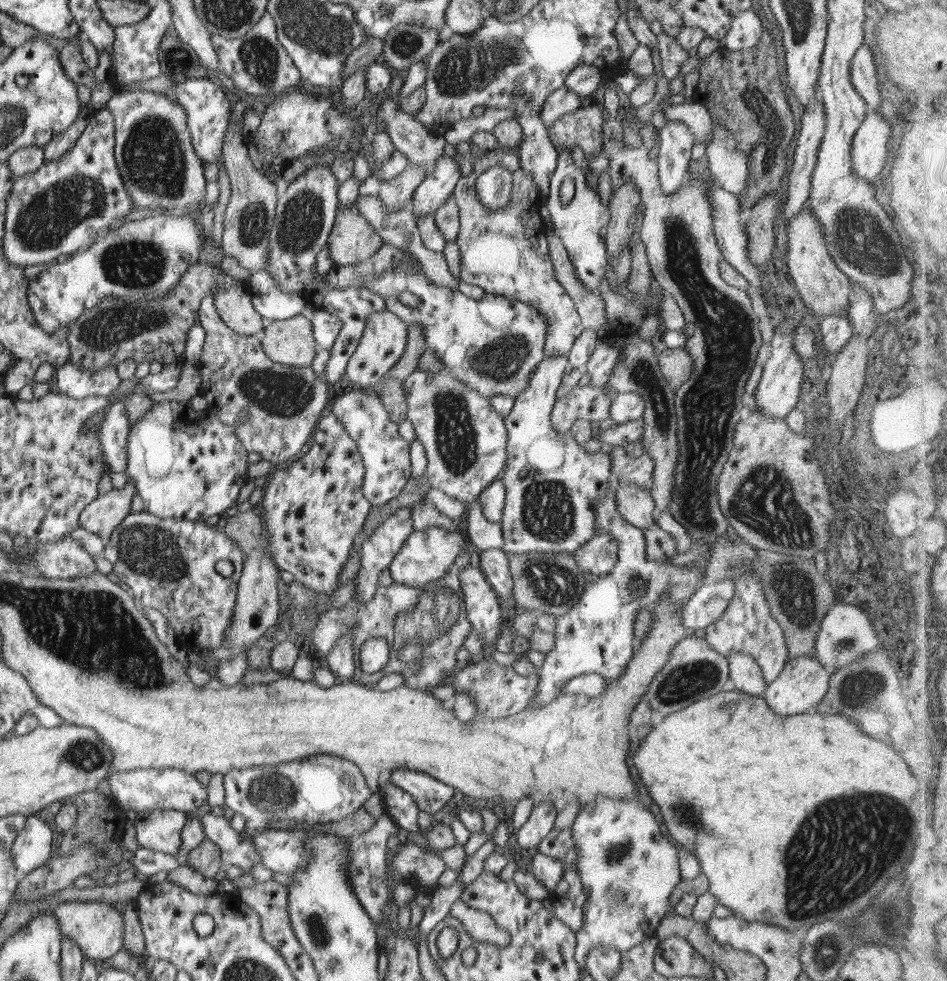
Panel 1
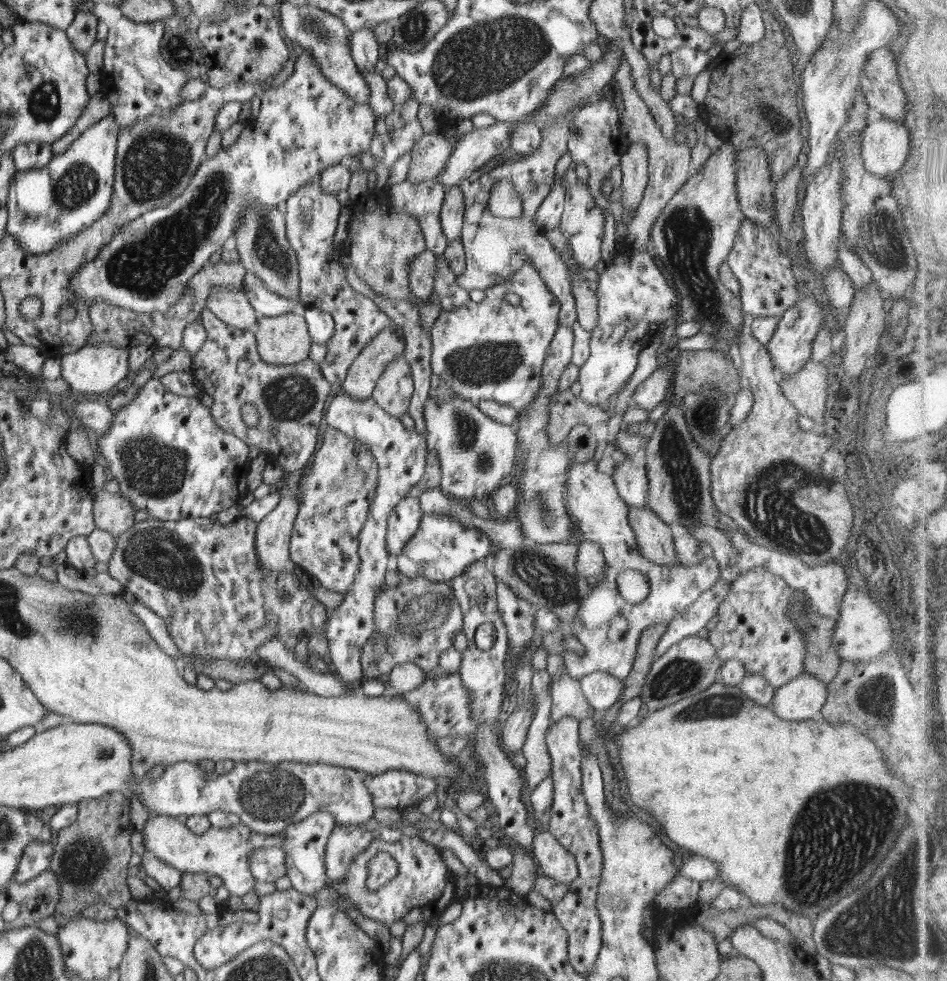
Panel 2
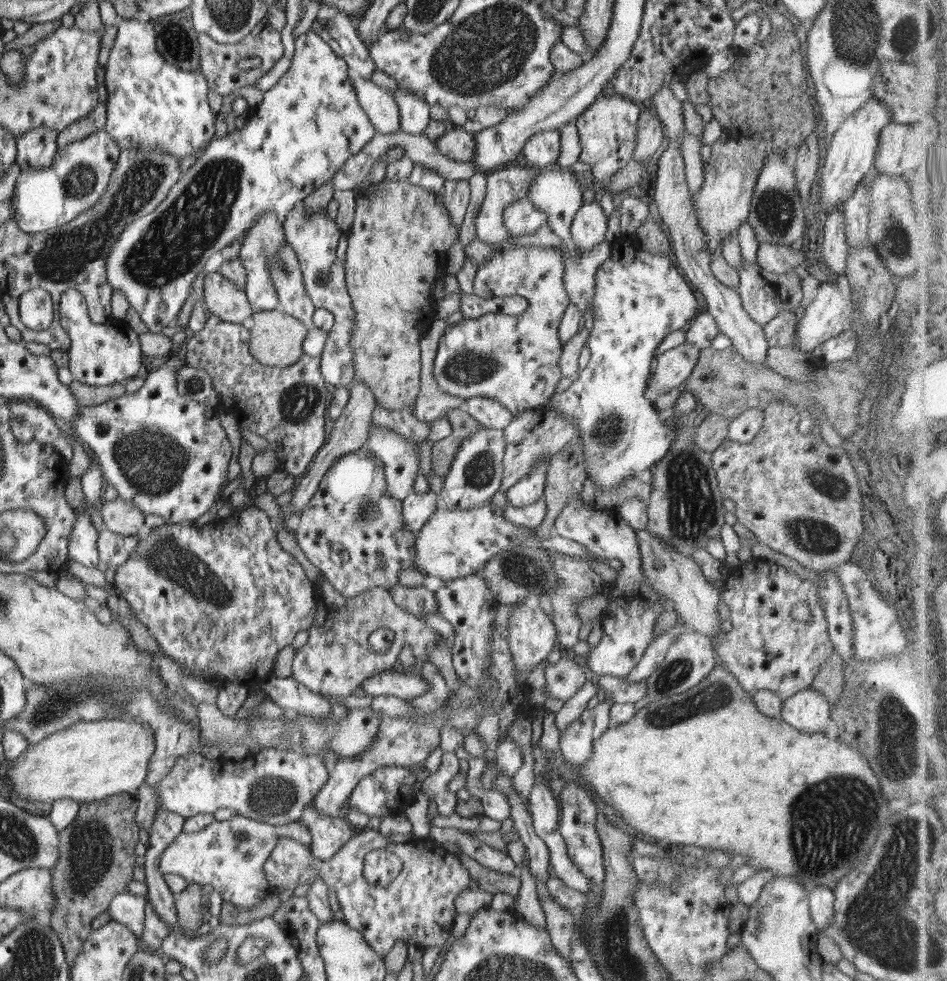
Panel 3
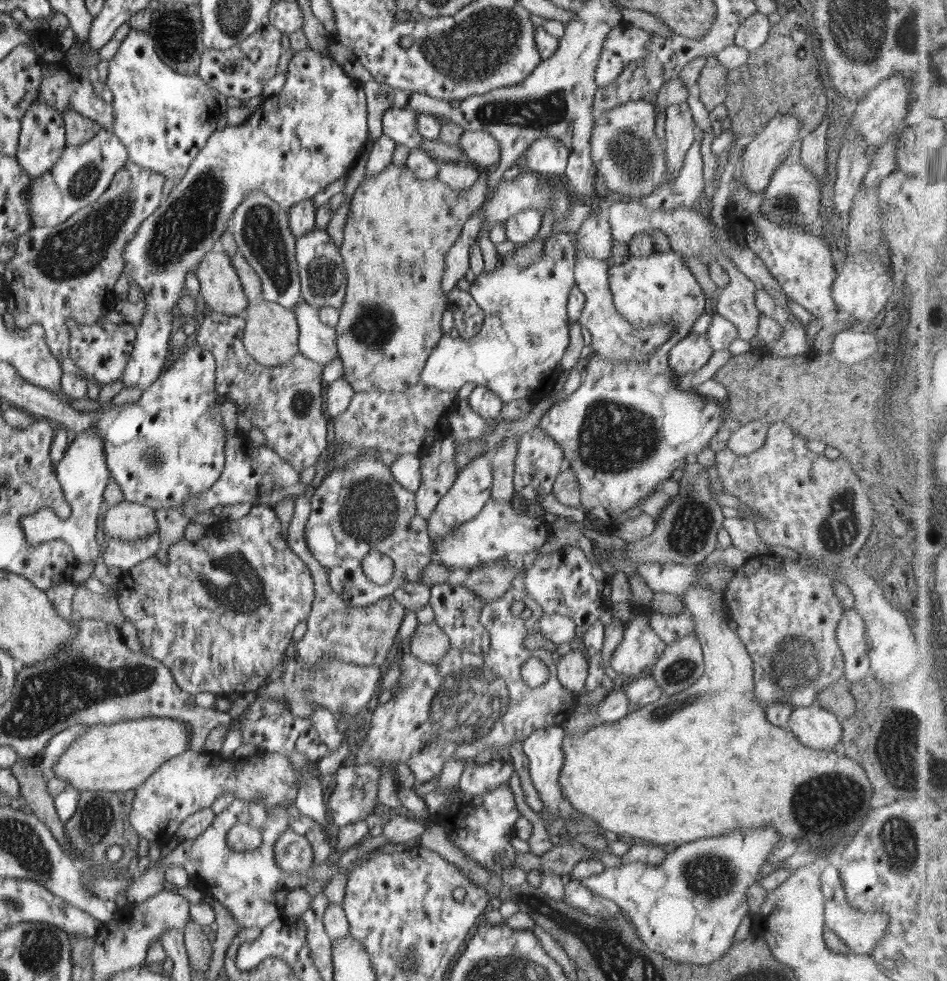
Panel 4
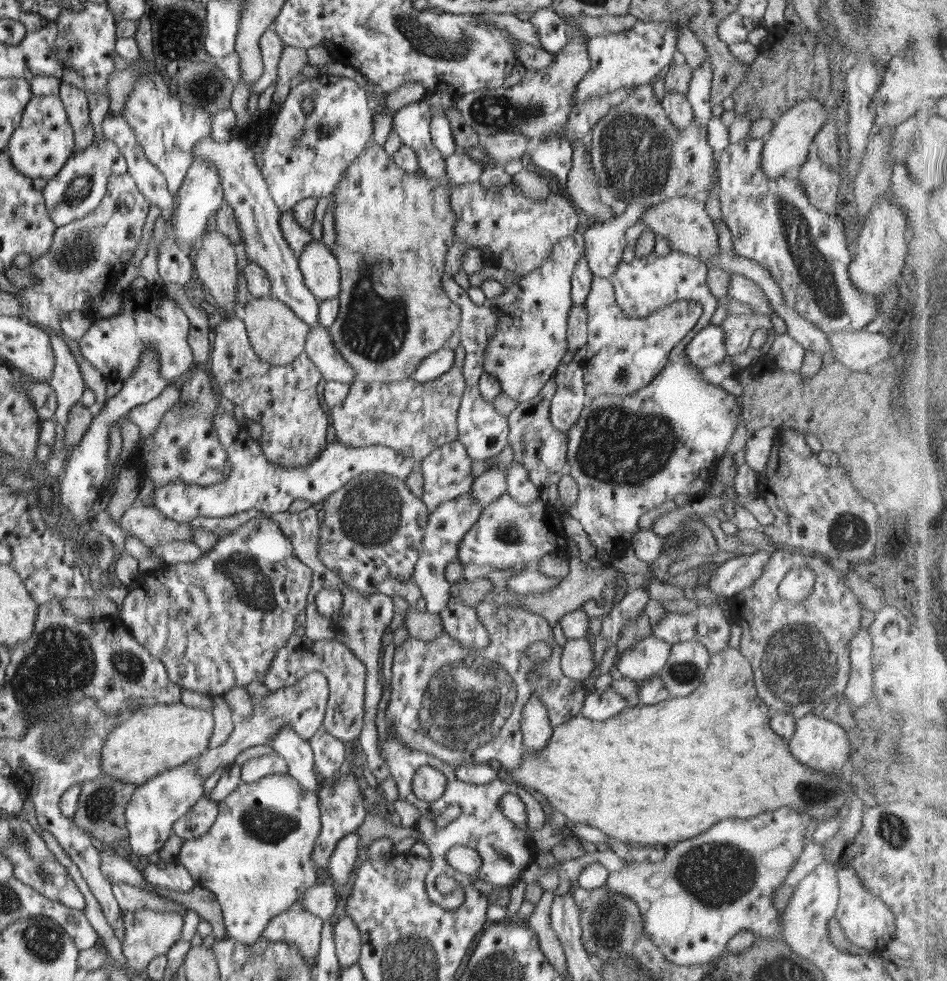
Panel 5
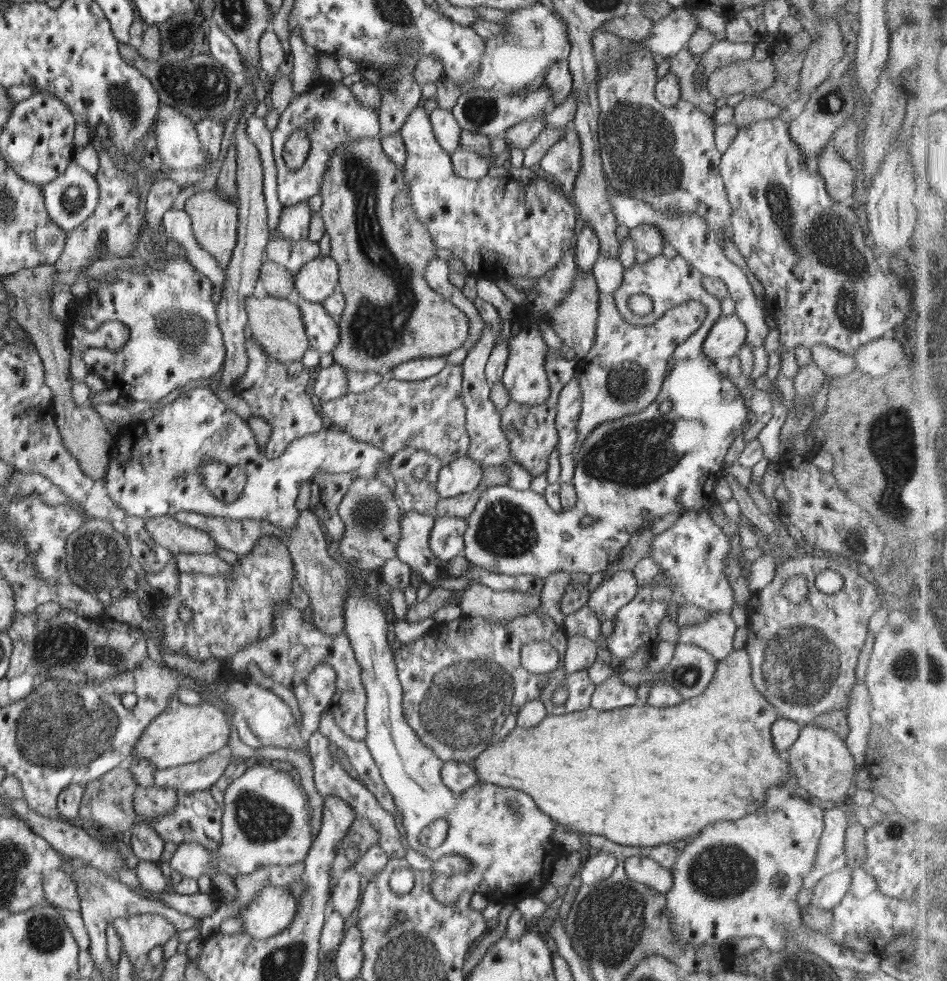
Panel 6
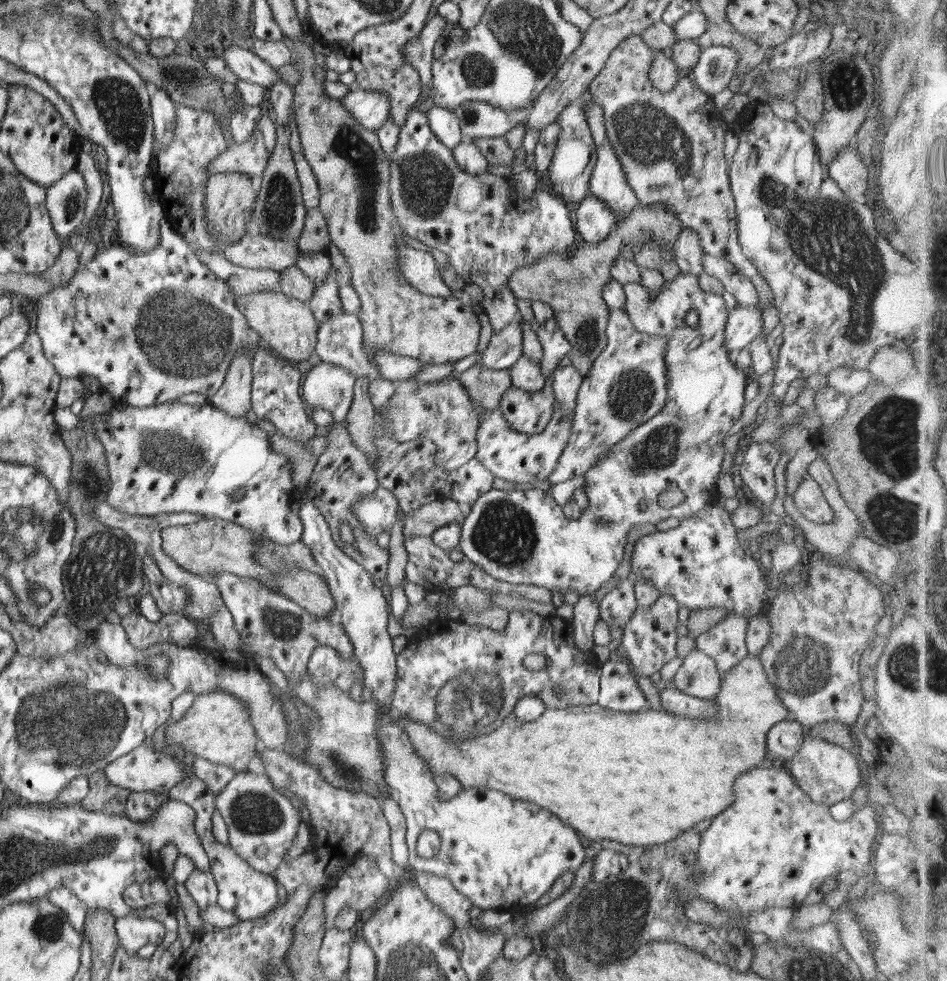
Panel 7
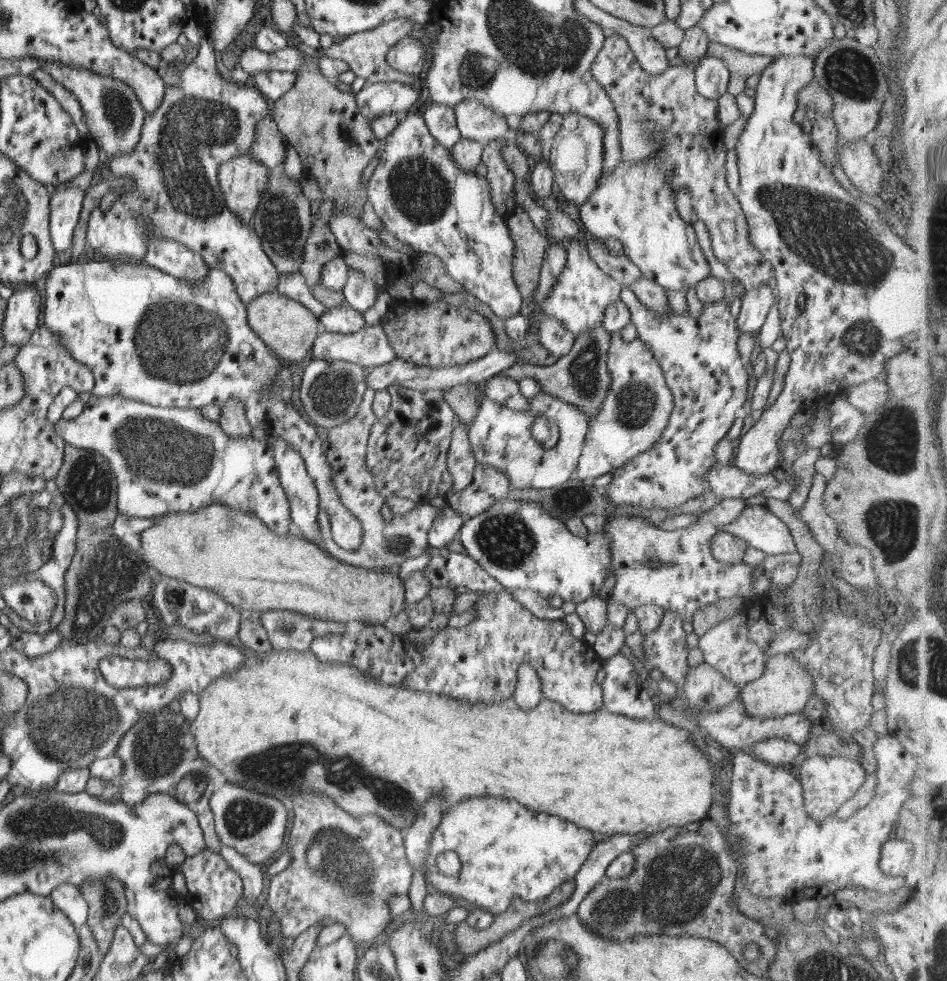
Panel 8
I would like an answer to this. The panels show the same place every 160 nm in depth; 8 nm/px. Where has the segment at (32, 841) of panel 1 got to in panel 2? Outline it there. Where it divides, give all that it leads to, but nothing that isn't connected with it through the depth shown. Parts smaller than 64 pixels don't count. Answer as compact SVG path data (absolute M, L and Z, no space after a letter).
M35 840L31 842L19 861L19 868L16 869L14 881L24 884L42 874L51 866L54 847L50 842Z

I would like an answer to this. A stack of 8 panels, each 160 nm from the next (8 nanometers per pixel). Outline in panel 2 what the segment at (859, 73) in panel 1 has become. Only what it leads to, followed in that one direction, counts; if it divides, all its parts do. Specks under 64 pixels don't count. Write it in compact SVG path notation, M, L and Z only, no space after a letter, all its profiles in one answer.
M887 48L876 49L870 57L866 57L859 86L865 94L869 107L875 108L884 119L898 120L901 122L907 114L907 98L897 77L896 60L898 58L894 58L894 54Z

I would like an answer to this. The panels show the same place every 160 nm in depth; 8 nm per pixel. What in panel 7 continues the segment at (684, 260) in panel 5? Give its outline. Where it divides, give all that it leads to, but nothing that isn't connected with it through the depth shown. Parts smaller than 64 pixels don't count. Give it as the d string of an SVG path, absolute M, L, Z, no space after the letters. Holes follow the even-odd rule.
M681 272L654 299L650 298L648 289L640 282L625 284L623 291L626 297L624 310L634 328L652 336L667 338L664 351L667 366L665 407L654 418L633 430L622 442L617 442L601 454L596 464L584 474L584 493L590 503L581 515L564 515L561 506L539 485L513 491L492 488L476 499L470 514L461 522L460 550L465 558L502 584L532 585L534 591L542 587L551 592L560 591L562 595L568 591L577 592L580 596L594 595L618 570L624 558L627 534L632 527L658 525L671 516L684 520L703 510L716 495L717 478L725 453L722 440L732 433L732 428L742 416L746 403L745 386L752 378L750 372L741 371L730 361L724 347L724 327L730 310L720 295L702 290L699 277ZM692 310L697 312L697 324L694 328L688 328L684 319Z

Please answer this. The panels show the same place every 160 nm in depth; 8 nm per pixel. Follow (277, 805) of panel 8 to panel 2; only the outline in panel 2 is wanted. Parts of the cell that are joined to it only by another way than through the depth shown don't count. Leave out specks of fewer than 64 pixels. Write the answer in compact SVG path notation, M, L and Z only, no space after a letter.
M151 815L144 827L143 844L146 852L152 853L162 862L167 862L170 866L180 869L182 874L186 872L204 872L208 876L219 876L226 890L230 891L231 896L244 896L254 888L255 879L249 867L249 856L255 848L278 847L285 839L284 832L272 835L264 835L251 831L244 823L237 826L215 827L210 825L206 832L194 834L184 823L180 823L167 815Z

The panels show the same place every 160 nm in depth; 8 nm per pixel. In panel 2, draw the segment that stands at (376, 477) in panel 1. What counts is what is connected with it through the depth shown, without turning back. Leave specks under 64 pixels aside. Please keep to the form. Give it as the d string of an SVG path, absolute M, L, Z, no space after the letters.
M338 389L326 414L325 424L337 428L346 436L364 443L372 453L378 465L378 486L372 499L366 523L359 535L358 555L360 568L354 585L345 594L343 601L328 615L325 635L330 649L330 662L335 675L342 682L350 684L355 680L363 680L360 662L362 648L371 638L375 630L374 607L376 595L384 584L387 563L390 560L386 552L386 530L394 507L418 484L424 474L428 453L427 437L417 431L409 431L401 419L393 417L376 404L373 396L364 400L354 400L348 393Z

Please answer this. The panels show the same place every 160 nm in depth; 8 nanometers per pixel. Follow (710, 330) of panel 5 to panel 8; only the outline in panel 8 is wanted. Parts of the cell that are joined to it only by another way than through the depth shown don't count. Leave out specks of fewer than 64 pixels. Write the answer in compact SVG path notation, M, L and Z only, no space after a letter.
M766 283L746 291L741 297L741 311L736 318L740 334L758 333L774 303L773 288Z

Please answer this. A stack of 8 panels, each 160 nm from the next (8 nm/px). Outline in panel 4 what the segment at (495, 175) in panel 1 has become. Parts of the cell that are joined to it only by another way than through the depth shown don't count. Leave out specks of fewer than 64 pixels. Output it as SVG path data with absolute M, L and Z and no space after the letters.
M534 209L512 215L504 222L506 238L518 244L518 247L530 242L542 226L542 216L539 210Z

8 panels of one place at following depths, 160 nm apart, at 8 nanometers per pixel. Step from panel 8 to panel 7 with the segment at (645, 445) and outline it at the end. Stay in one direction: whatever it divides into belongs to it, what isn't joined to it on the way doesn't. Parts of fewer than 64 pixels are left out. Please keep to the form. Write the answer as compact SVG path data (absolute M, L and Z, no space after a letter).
M610 310L607 345L580 385L569 443L559 456L548 481L552 484L587 474L601 454L622 442L641 424L654 418L667 401L665 336L652 336L634 328L626 310Z

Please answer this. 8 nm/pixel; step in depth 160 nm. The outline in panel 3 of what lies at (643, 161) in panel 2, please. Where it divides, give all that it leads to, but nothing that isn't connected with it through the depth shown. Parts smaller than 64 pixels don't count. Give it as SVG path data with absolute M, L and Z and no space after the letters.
M651 104L644 105L638 118L637 145L633 160L646 160L660 148L664 140L662 122Z

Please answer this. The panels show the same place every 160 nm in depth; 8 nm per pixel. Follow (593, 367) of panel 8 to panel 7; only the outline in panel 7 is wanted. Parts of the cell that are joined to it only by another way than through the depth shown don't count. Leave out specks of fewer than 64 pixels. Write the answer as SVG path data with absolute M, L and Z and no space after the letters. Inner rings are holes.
M610 233L600 242L580 245L566 255L550 253L537 258L536 262L516 269L508 281L517 298L544 301L552 307L554 318L558 320L558 326L571 346L568 358L583 379L607 345L606 329L610 310L603 299L603 288L609 280L613 280L613 262L624 249L621 236L612 236ZM472 365L457 379L471 402L477 402L486 411L499 407L503 392L511 385L509 369L492 370L480 365Z

